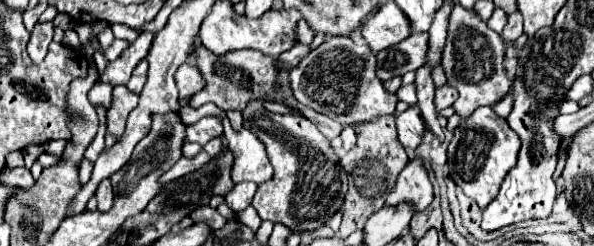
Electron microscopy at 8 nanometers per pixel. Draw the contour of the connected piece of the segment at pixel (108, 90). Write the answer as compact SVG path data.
M96 83L88 93L90 103L96 106L102 105L108 110L112 101L113 86L105 83Z

